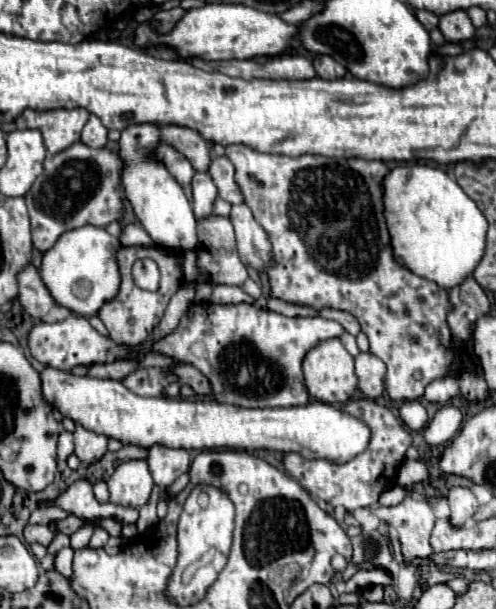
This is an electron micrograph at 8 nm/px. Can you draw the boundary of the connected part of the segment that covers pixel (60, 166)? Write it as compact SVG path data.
M80 141L56 155L48 155L44 159L42 175L38 175L24 195L32 221L34 249L46 253L64 231L82 225L106 227L112 221L120 221L124 215L124 189L120 181L122 169L124 161L118 151L110 151L106 147L92 149Z

